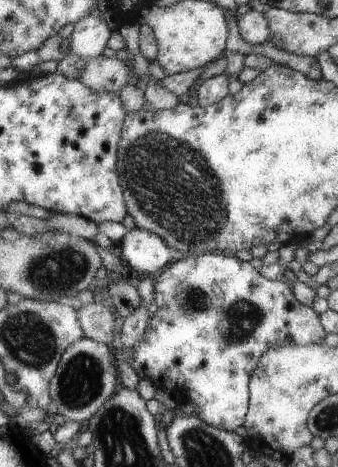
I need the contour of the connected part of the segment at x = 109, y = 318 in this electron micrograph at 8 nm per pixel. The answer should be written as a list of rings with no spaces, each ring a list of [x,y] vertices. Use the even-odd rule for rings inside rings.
[[[100,303],[80,305],[76,310],[76,320],[83,332],[83,337],[109,346],[117,329],[114,326],[115,317],[112,309]]]

